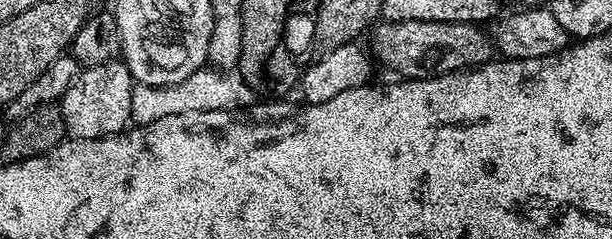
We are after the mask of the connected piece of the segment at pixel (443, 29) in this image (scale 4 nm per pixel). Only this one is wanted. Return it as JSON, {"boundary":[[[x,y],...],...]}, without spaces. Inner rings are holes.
{"boundary":[[[384,21],[378,22],[372,28],[371,36],[373,35],[373,51],[372,54],[377,54],[376,62],[382,63],[385,67],[390,67],[393,71],[398,71],[398,76],[406,79],[428,79],[431,75],[443,75],[446,71],[456,71],[458,69],[472,69],[483,63],[492,63],[495,58],[495,44],[488,34],[481,32],[480,26],[471,23],[444,23],[443,21],[399,21],[398,23],[386,23]]]}

